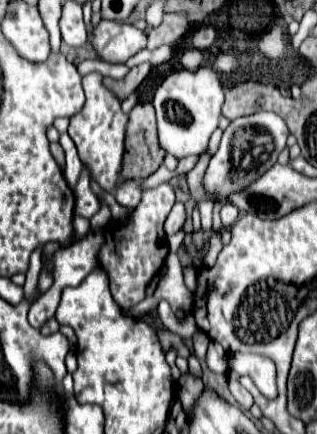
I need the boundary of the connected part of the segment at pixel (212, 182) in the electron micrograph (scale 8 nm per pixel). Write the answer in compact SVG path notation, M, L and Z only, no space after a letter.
M261 112L253 116L243 116L233 120L227 130L223 132L221 146L217 154L211 158L207 174L205 174L205 188L209 196L219 196L221 202L227 202L227 196L233 192L243 190L249 186L253 180L257 180L269 166L277 162L279 152L285 148L289 130L285 122L275 114L275 112Z

